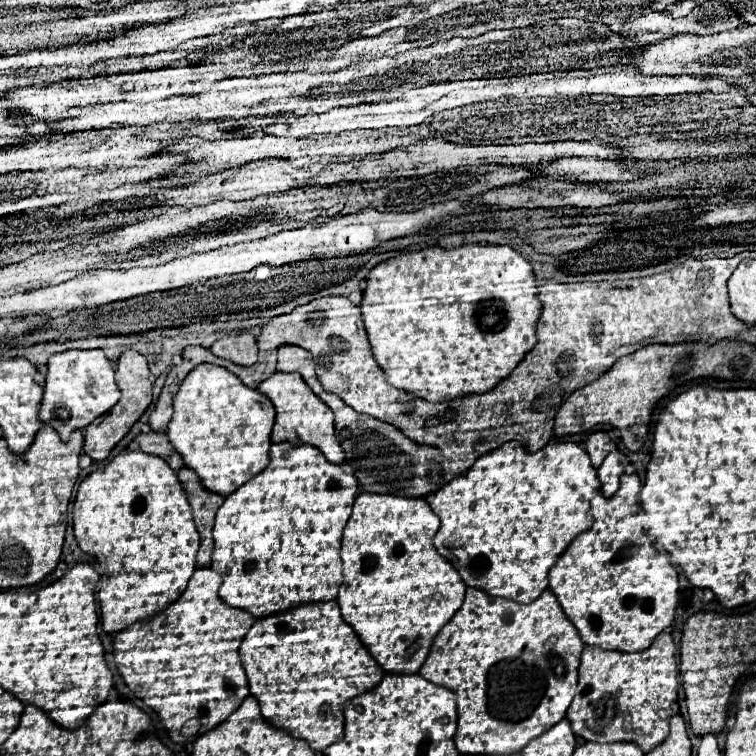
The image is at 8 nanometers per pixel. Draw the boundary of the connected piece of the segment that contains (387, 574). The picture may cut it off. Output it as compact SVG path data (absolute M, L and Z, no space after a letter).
M359 494L353 504L353 514L345 526L341 540L343 584L337 604L343 620L359 634L369 654L389 674L417 674L431 644L443 624L461 608L467 586L449 560L439 556L433 546L433 536L439 530L439 516L431 510L425 498L399 498L391 494Z

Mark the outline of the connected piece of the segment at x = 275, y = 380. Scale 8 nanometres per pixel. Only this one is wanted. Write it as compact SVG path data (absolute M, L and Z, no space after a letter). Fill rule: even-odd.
M275 372L271 378L259 384L257 388L261 394L265 394L275 410L277 410L277 420L271 432L271 440L277 442L289 442L291 446L301 446L301 444L311 444L323 452L327 462L333 464L343 464L345 462L345 452L335 436L333 428L333 412L307 388L305 380L299 378L299 374L283 374Z

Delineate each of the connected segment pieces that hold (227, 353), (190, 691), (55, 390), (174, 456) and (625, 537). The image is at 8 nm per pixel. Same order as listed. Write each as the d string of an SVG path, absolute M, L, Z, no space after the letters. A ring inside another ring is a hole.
M247 332L223 336L211 346L211 352L239 366L253 366L257 362L257 342Z
M197 568L187 584L187 590L181 594L177 602L173 602L167 610L159 612L153 620L143 624L135 622L131 628L119 632L113 638L113 660L119 674L123 676L125 684L135 694L135 698L151 700L151 704L147 706L157 712L171 738L175 738L183 724L191 718L201 720L199 734L209 732L211 728L227 720L227 716L231 716L231 712L235 712L239 704L249 696L249 684L239 658L239 644L243 636L249 632L255 618L245 610L229 608L217 596L219 586L221 574L217 570Z
M69 350L49 358L45 396L41 402L41 422L49 424L63 442L73 430L87 428L95 418L107 414L121 394L115 384L115 364L107 360L103 350Z
M147 432L147 434L139 434L137 436L137 446L153 456L161 456L175 472L179 472L179 468L183 468L183 460L181 456L175 452L175 448L171 446L169 438L165 432Z
M623 474L613 498L597 492L591 500L593 528L581 532L549 572L551 592L587 646L641 652L675 622L678 576L683 570L673 556L655 550L655 542L649 538L640 516L644 515L640 492L637 474Z

